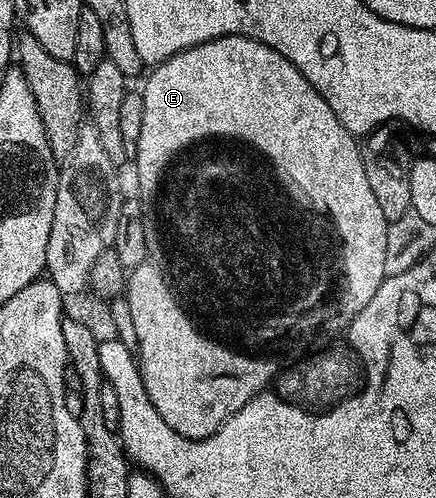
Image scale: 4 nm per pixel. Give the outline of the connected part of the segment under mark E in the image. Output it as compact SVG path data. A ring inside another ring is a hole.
M249 37L210 39L174 54L161 65L155 66L147 77L148 82L142 86L142 135L138 135L134 160L136 185L140 188L138 200L144 216L146 247L151 264L160 268L177 298L197 318L200 316L209 325L207 328L229 346L244 351L273 349L288 357L298 356L303 349L326 348L339 333L341 336L347 330L354 315L362 311L370 299L374 299L374 291L382 287L385 279L384 236L390 223L382 215L382 210L374 200L374 190L366 179L366 167L362 167L360 154L362 145L357 134L348 133L346 127L342 127L342 119L330 111L330 103L326 103L322 95L318 95L314 87L308 85L302 71L298 71L290 59L278 55L278 51L268 49L266 43L258 43ZM283 169L296 169L296 177L304 177L304 190L301 193L297 185L290 183L290 178L282 175Z

